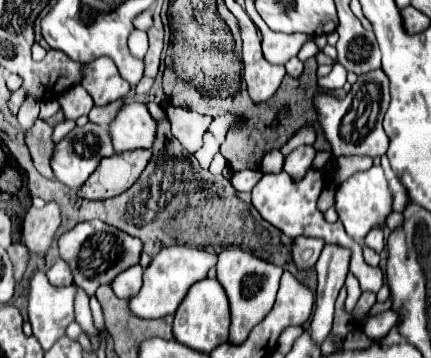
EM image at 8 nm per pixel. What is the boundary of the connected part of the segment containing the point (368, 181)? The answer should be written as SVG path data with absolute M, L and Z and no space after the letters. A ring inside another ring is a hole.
M373 165L371 169L359 171L351 175L347 181L339 183L339 187L335 189L335 211L347 235L353 237L357 243L363 241L363 237L369 233L371 227L383 225L385 217L391 213L391 193L385 183L383 169L379 165Z

